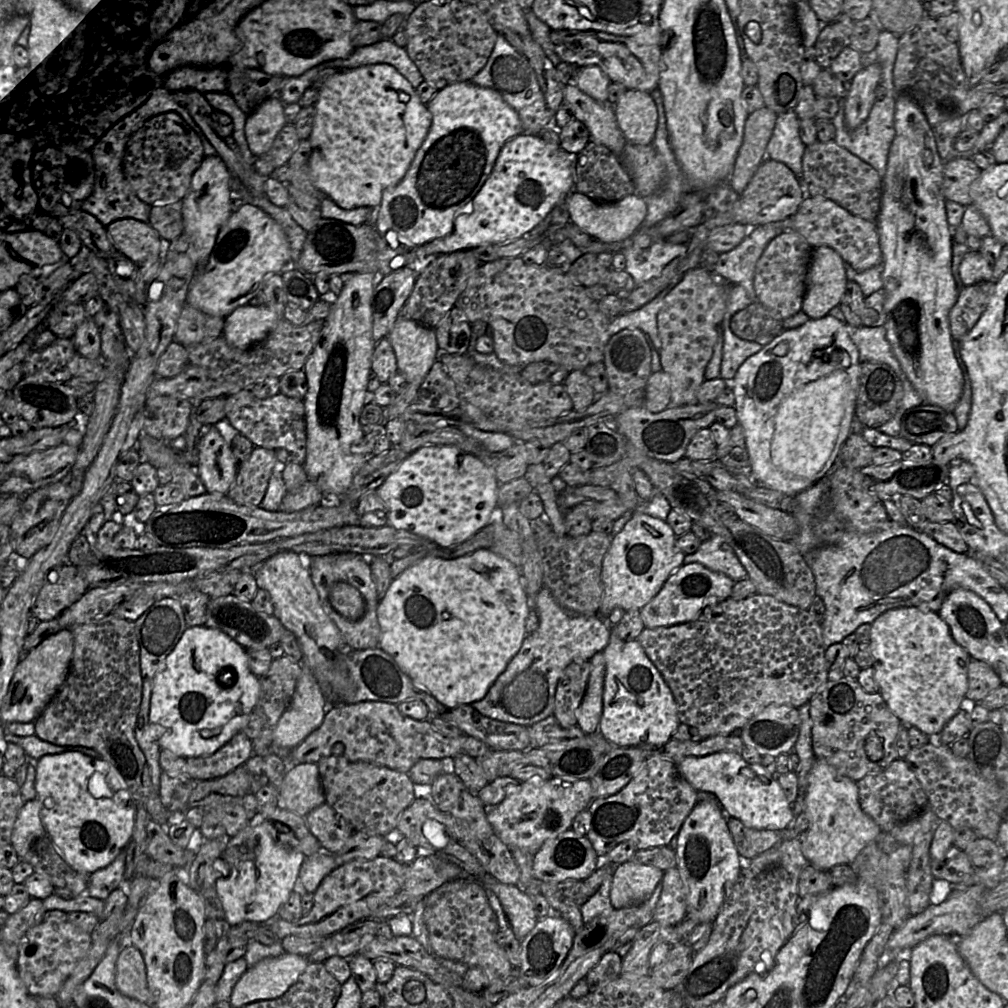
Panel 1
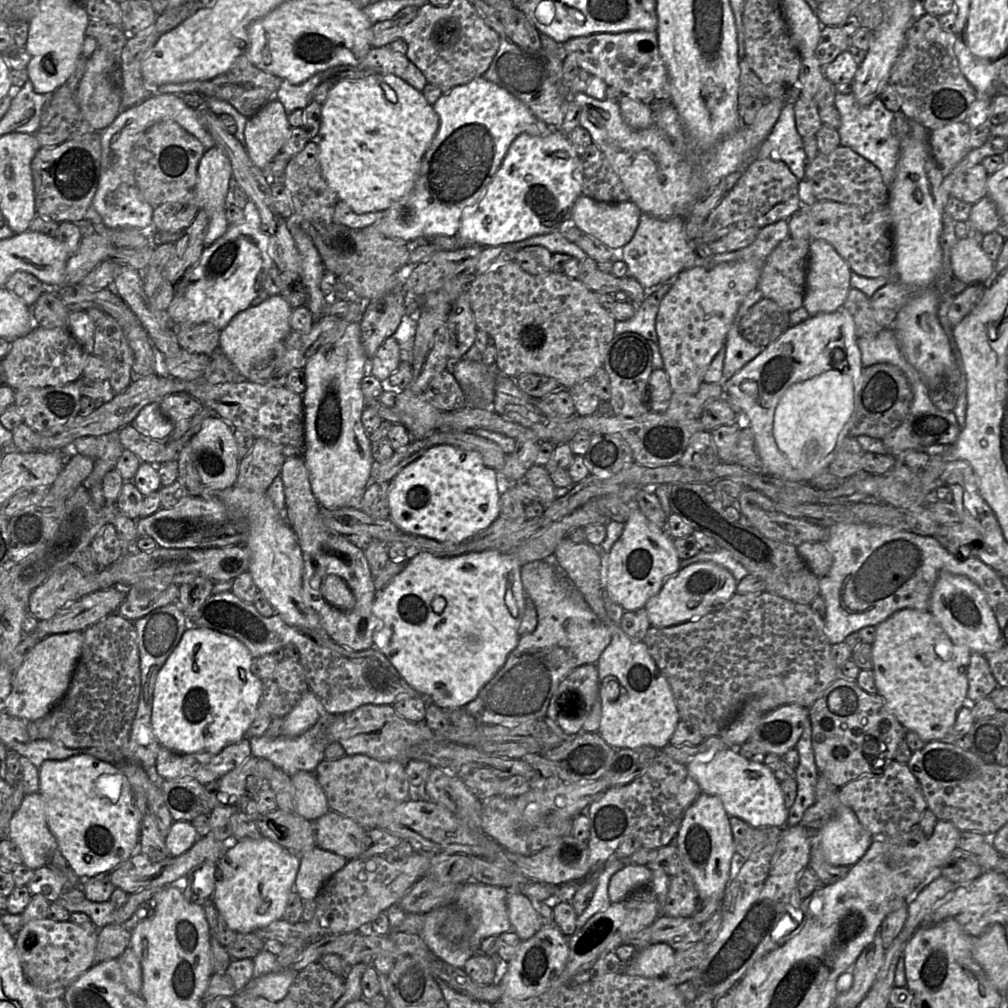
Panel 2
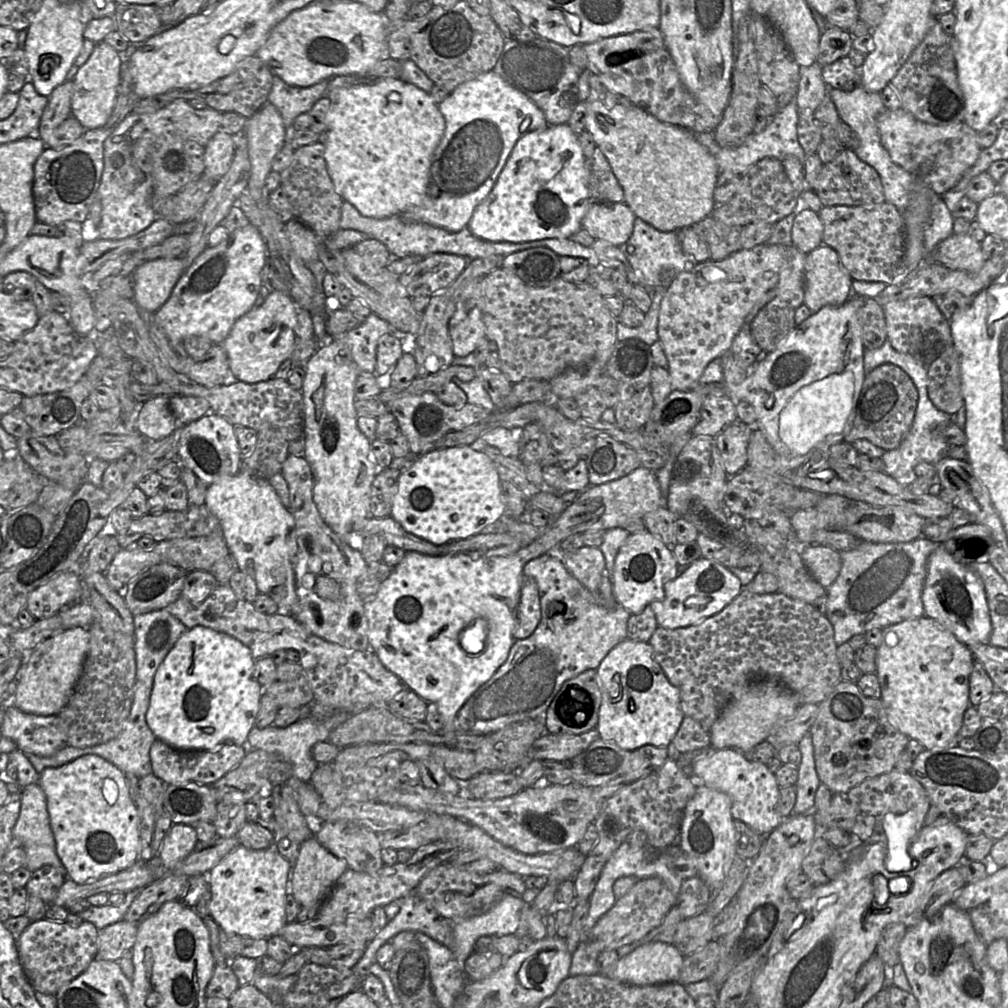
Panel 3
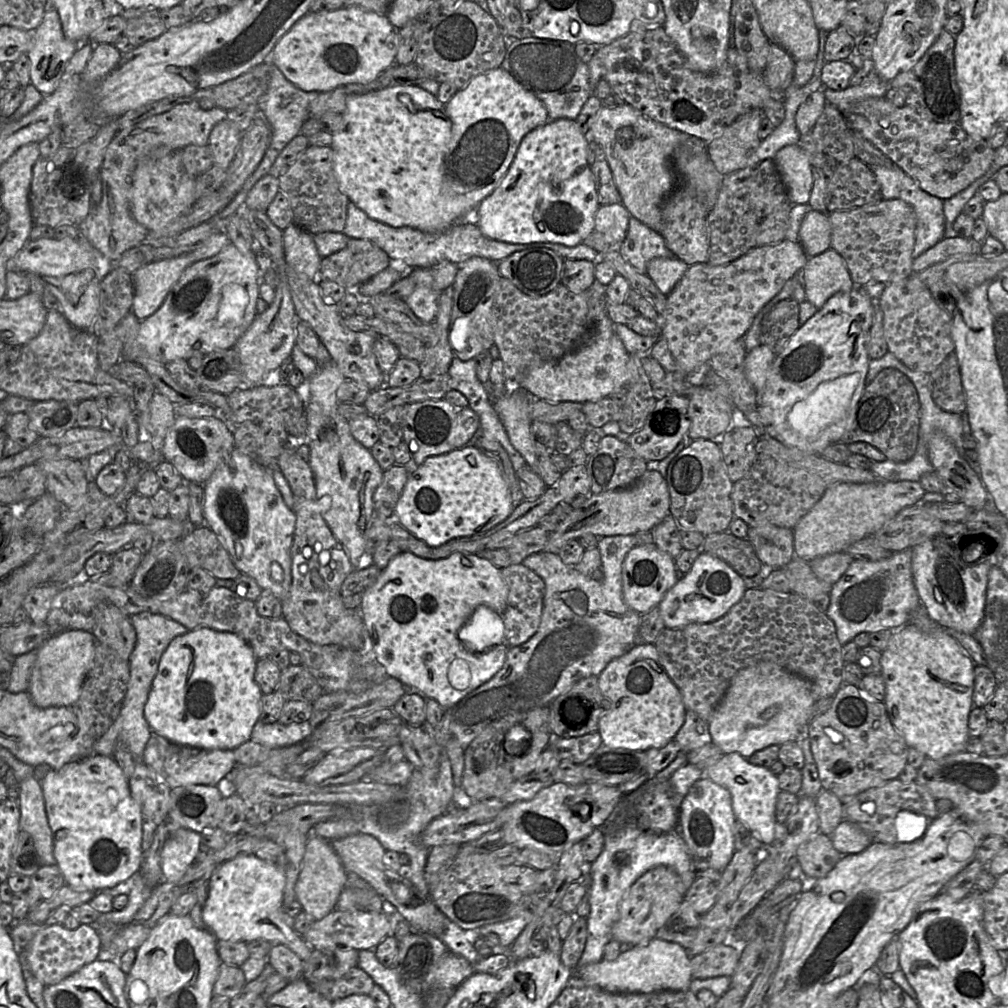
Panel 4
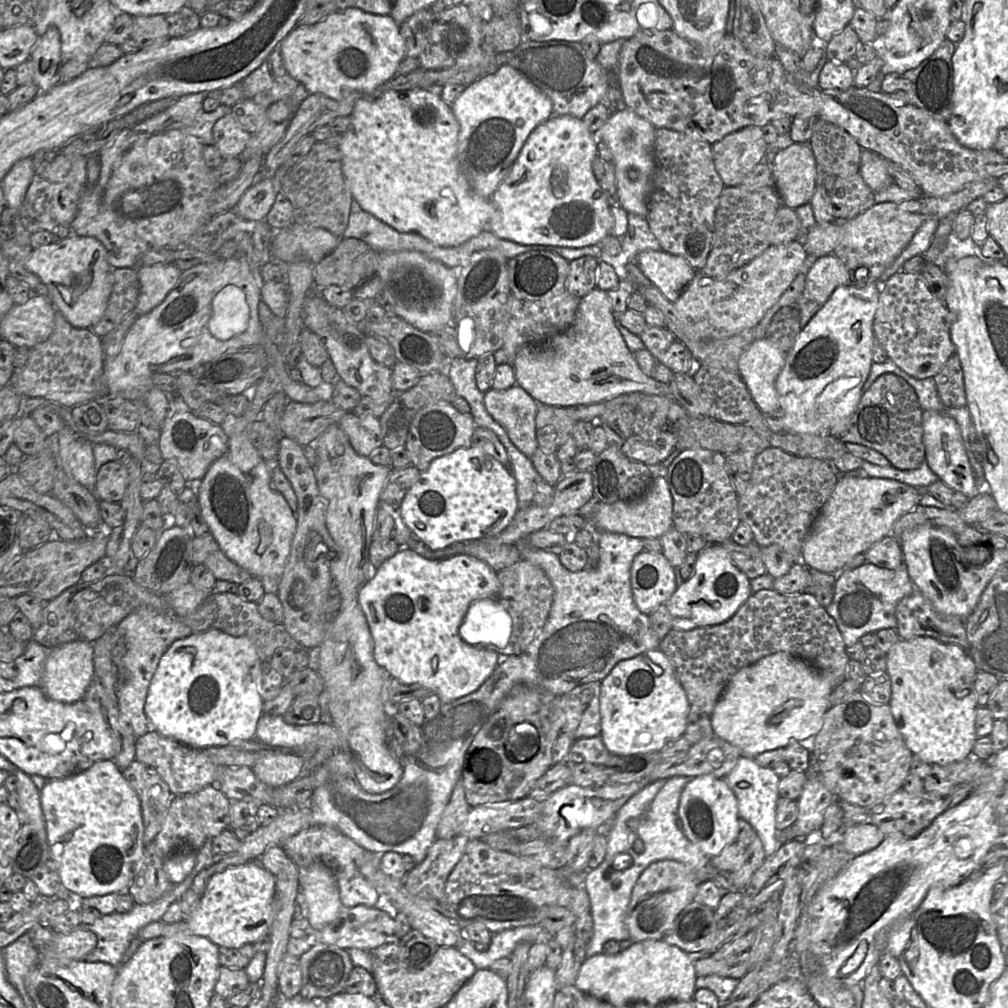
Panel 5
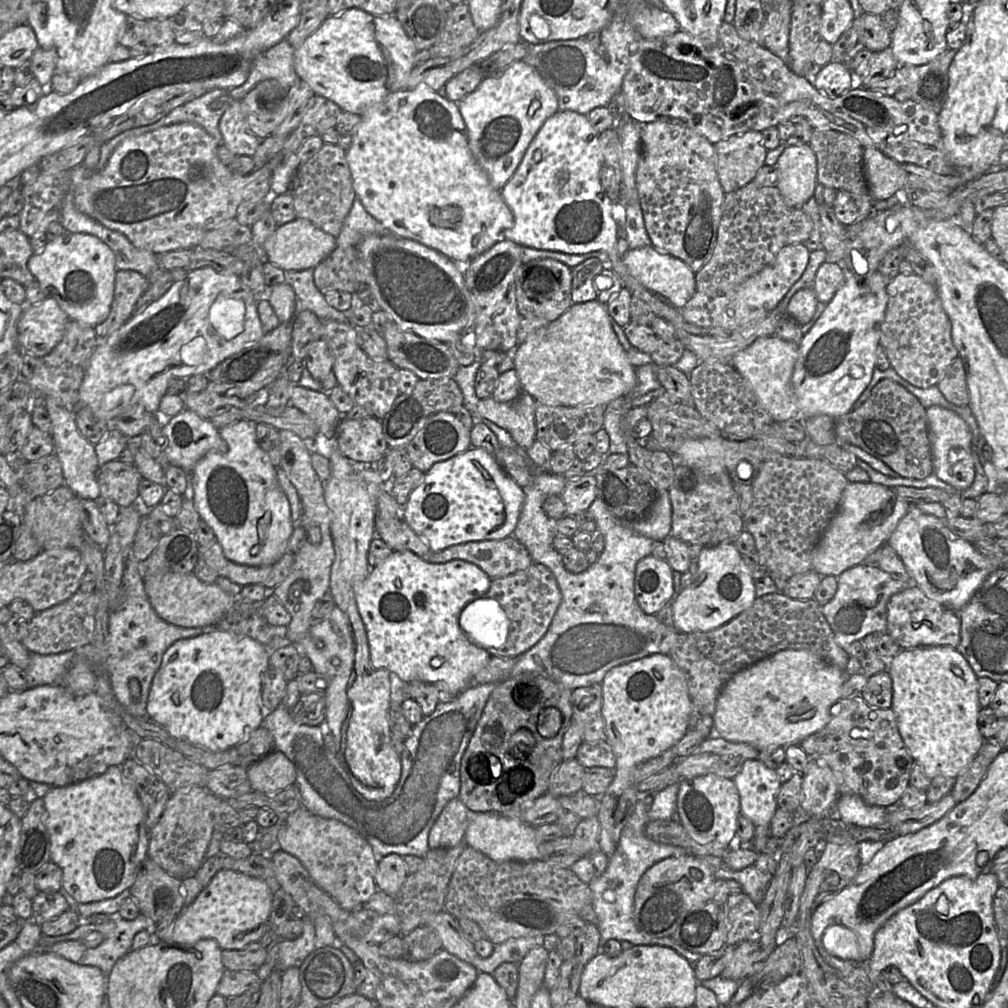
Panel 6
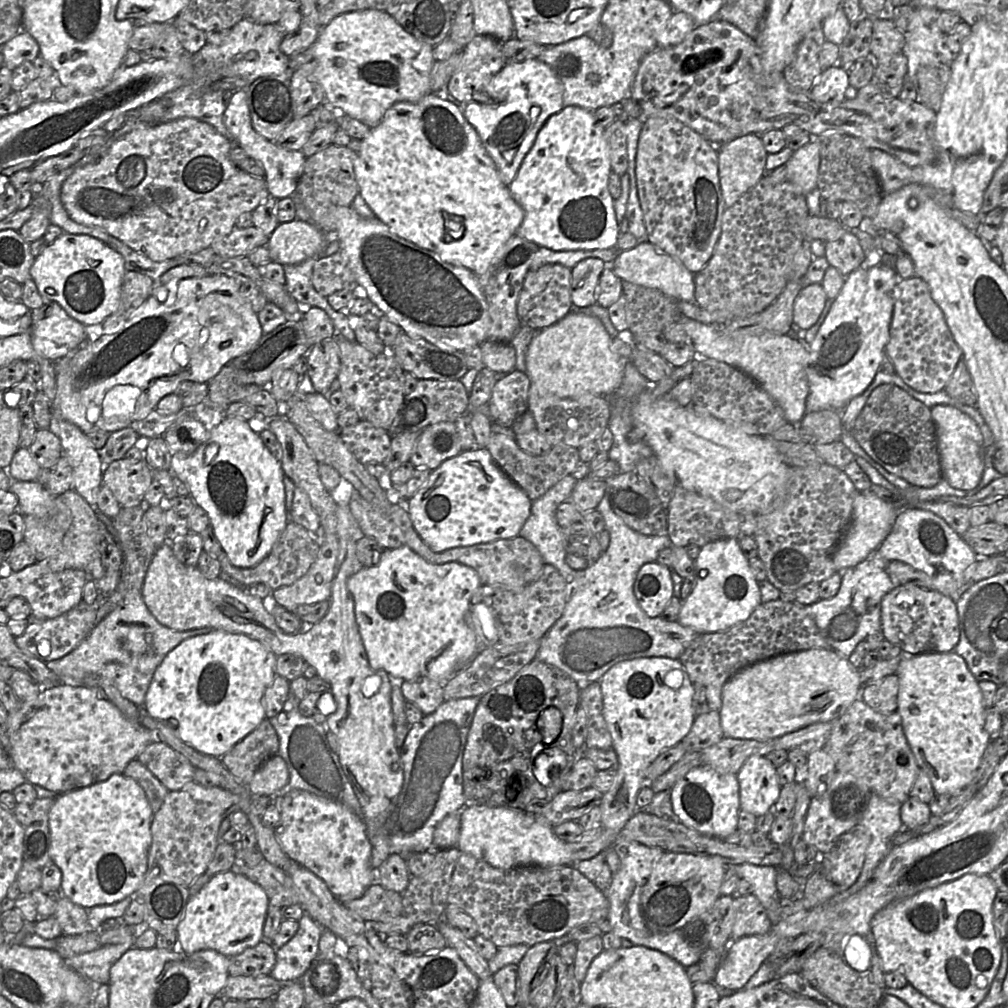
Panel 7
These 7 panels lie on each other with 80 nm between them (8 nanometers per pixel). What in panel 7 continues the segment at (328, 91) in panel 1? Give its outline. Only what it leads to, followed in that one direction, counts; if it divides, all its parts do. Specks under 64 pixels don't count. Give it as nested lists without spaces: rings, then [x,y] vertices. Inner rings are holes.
[[[428,93],[418,102],[397,102],[361,141],[354,163],[358,191],[374,213],[396,235],[435,252],[456,266],[482,275],[497,251],[516,234],[524,212],[500,179],[476,130],[448,96]]]

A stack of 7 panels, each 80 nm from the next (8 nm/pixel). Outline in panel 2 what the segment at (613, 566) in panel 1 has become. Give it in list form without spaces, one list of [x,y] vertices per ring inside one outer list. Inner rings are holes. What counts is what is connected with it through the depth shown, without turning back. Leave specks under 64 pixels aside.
[[[636,499],[626,503],[630,508],[629,519],[625,523],[621,537],[608,553],[604,590],[624,611],[632,611],[643,608],[651,597],[659,593],[664,581],[680,570],[680,559],[674,547],[674,539],[667,531],[643,515]]]

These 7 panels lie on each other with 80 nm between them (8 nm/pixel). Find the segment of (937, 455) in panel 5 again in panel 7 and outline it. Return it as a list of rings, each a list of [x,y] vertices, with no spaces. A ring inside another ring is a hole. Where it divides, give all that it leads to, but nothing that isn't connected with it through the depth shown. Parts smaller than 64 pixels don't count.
[[[937,404],[930,408],[936,427],[942,479],[960,490],[973,490],[983,476],[985,447],[977,424],[965,413],[949,405]]]

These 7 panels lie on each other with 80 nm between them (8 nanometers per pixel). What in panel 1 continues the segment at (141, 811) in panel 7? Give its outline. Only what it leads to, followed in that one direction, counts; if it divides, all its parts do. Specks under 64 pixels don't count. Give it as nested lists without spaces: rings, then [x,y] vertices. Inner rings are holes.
[[[76,751],[46,754],[33,762],[41,821],[64,860],[73,869],[89,874],[109,865],[128,845],[135,825],[136,803],[120,773],[107,761]]]

